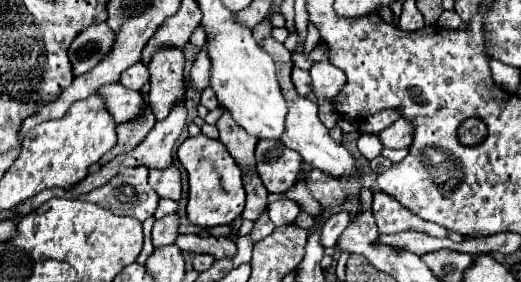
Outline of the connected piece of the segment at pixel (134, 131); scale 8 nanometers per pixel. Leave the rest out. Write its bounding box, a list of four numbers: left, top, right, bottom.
[99,93,155,165]

